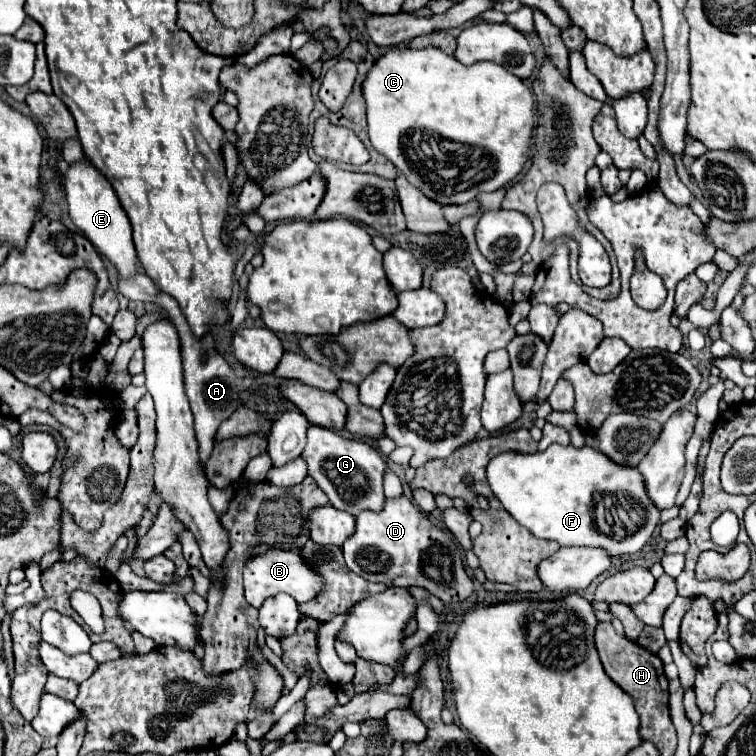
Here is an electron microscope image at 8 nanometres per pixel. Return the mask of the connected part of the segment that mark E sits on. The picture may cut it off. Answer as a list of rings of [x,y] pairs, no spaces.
[[[79,162],[69,166],[65,174],[65,192],[67,192],[69,216],[73,224],[91,240],[97,252],[103,254],[117,268],[121,278],[133,278],[139,272],[137,268],[139,258],[135,254],[131,240],[131,224],[107,178],[101,172],[97,172],[91,164]]]

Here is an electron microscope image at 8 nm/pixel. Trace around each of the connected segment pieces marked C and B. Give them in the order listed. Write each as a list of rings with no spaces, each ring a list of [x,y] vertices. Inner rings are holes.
[[[435,46],[421,50],[391,48],[379,56],[363,80],[363,98],[367,102],[367,122],[371,146],[391,160],[407,180],[427,198],[439,204],[465,204],[481,192],[493,192],[511,182],[529,158],[533,130],[533,92],[521,78],[507,72],[495,62],[479,62],[465,66]],[[431,138],[455,146],[463,154],[463,162],[437,168],[435,154],[429,146]]]
[[[267,550],[267,554],[259,554],[255,558],[249,558],[243,568],[245,578],[245,600],[259,608],[265,598],[275,596],[277,592],[285,592],[293,596],[297,602],[307,602],[321,590],[323,582],[321,578],[301,560],[301,556],[295,550]]]

